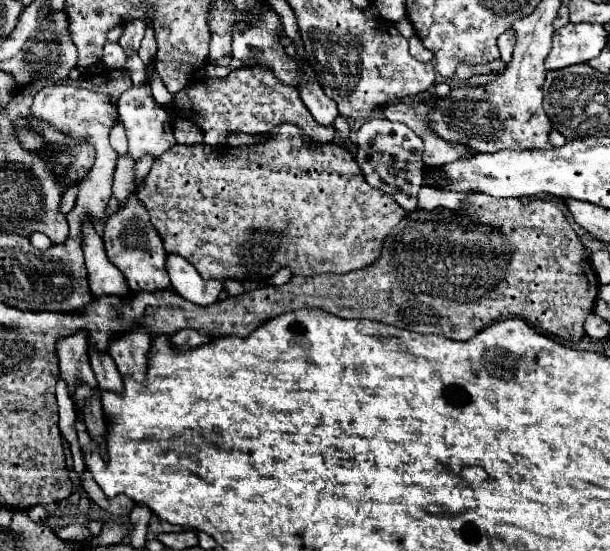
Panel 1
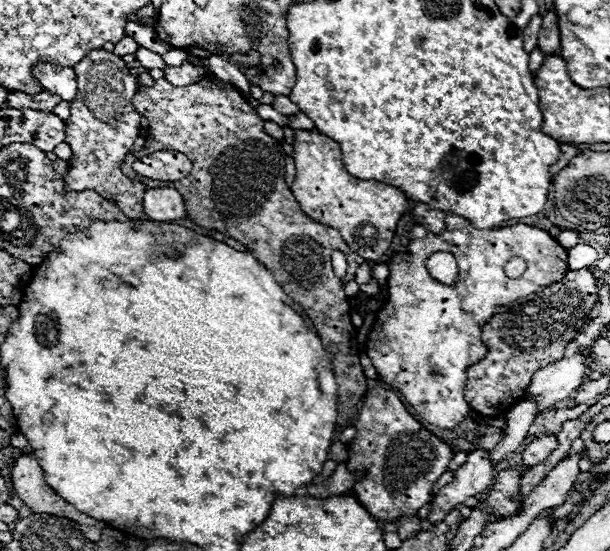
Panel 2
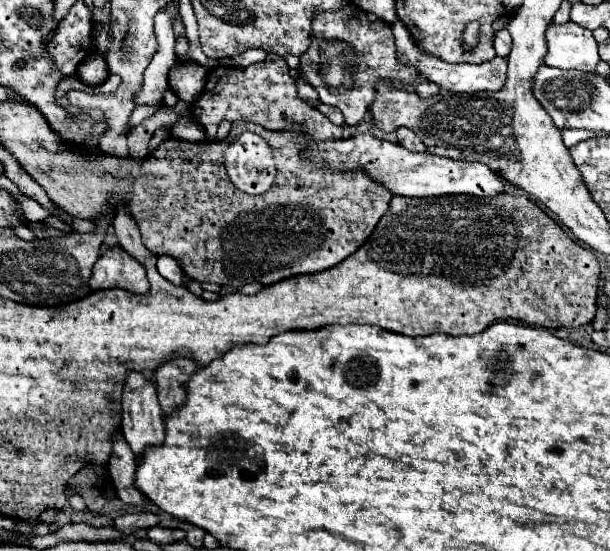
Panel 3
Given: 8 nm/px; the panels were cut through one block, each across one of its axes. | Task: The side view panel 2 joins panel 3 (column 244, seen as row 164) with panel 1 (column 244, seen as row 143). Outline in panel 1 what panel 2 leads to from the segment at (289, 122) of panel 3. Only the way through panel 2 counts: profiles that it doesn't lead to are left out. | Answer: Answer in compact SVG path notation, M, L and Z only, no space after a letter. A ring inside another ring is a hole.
M258 66L236 68L226 78L206 78L194 82L186 90L174 94L172 104L162 108L172 118L182 116L198 124L198 128L204 132L204 142L210 146L226 144L226 140L236 132L262 134L262 132L270 132L272 128L284 122L298 126L304 134L308 134L318 144L326 144L336 138L334 126L330 128L320 126L310 116L310 112L306 112L306 106L302 104L298 90L274 80L272 72L266 72L266 68L258 68Z

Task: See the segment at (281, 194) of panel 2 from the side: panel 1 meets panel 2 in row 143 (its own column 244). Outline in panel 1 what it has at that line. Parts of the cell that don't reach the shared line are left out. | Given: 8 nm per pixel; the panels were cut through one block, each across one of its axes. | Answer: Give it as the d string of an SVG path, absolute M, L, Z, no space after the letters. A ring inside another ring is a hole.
M292 128L292 134L286 134L282 138L272 138L266 144L254 144L254 146L232 148L232 146L224 144L224 146L214 148L214 146L208 146L208 144L192 144L192 146L176 144L174 148L170 148L170 152L166 152L166 156L160 156L158 160L154 160L152 170L148 172L148 176L144 178L144 182L138 190L138 198L146 204L150 220L158 228L158 234L164 240L166 252L184 256L190 264L194 264L194 268L204 276L204 280L208 280L208 278L262 280L266 276L276 274L276 270L280 270L282 266L290 266L292 272L300 274L300 276L312 276L312 274L324 274L324 272L344 274L344 272L360 270L360 268L366 268L366 266L374 264L374 260L380 258L384 238L388 236L388 232L394 230L394 226L400 224L400 220L406 214L386 192L378 192L376 188L370 188L362 180L362 172L360 172L354 156L344 146L314 144L298 128Z

